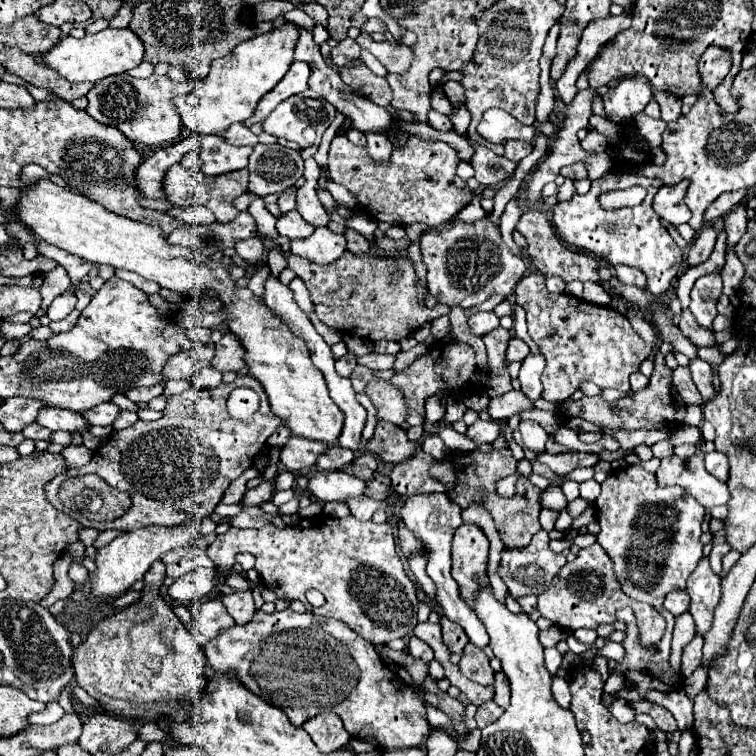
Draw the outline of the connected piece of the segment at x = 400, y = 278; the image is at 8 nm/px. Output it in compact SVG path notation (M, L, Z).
M345 252L339 260L319 266L299 256L289 256L289 268L305 282L311 292L311 300L315 304L317 318L339 330L351 332L359 338L367 338L371 342L393 340L411 336L417 328L421 328L427 320L435 320L439 316L449 314L449 306L421 308L415 294L417 274L407 258L387 258L387 256L355 256Z

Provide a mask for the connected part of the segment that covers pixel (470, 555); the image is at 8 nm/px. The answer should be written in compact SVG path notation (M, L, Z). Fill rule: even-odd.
M463 522L453 536L453 578L457 580L463 600L471 604L471 596L475 596L475 588L483 584L487 578L487 550L489 540L485 532L477 524Z

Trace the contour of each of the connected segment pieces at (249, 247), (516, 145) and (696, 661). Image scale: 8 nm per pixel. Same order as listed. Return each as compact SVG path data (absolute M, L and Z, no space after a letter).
M253 236L249 240L239 240L235 242L235 250L237 254L247 260L247 262L255 262L257 266L263 264L263 254L265 254L265 246L263 240L259 236Z
M507 140L505 144L505 158L511 162L521 162L527 154L531 154L533 144L527 140Z
M695 636L695 638L685 646L681 668L685 668L685 674L687 674L687 676L689 676L691 672L695 672L695 668L701 666L701 658L703 658L701 648L703 648L703 638L699 638L699 636Z

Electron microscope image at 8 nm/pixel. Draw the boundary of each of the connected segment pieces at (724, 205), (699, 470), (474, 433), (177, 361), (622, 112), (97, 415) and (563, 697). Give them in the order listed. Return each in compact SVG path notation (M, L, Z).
M747 190L725 192L723 196L719 196L719 198L707 208L707 212L705 212L705 220L707 220L707 222L713 222L713 220L725 216L727 212L735 210L735 208L745 200L745 196L747 196Z
M695 452L685 460L663 458L655 476L659 486L681 486L705 508L727 504L727 484L707 472L701 452Z
M477 420L475 424L471 424L467 428L467 436L475 442L475 444L485 444L485 442L495 442L499 436L499 426L493 422L485 422L485 420Z
M213 344L193 346L191 350L185 350L185 352L171 356L167 366L163 368L163 376L167 380L183 380L183 378L189 380L201 368L211 366L213 358L215 358L215 346Z
M633 74L619 80L615 88L609 88L609 92L603 96L603 106L609 114L609 120L617 124L627 124L633 114L641 112L649 104L651 98L653 86L649 84L649 80L643 78L643 74Z
M115 402L97 404L95 408L91 408L91 412L83 412L87 422L95 426L111 426L119 418L119 414L121 414L121 408Z
M553 678L553 696L557 700L559 706L563 708L569 708L569 702L571 702L571 694L569 694L569 684L563 680L563 678Z

